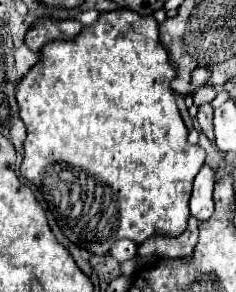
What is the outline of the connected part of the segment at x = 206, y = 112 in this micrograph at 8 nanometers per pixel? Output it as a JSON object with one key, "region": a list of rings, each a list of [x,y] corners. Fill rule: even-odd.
{"region":[[[205,103],[205,105],[199,107],[197,121],[199,121],[201,131],[203,131],[203,133],[207,135],[207,139],[213,143],[213,141],[215,141],[215,135],[213,135],[213,107],[211,107],[209,103]]]}

